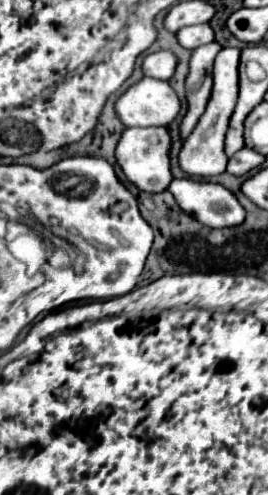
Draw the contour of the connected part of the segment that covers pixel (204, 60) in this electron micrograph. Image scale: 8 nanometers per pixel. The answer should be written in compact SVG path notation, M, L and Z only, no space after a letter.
M219 42L205 44L197 50L193 50L191 56L191 70L185 80L185 90L187 90L187 114L181 122L181 138L185 140L191 130L197 126L201 114L207 108L207 100L211 98L211 84L213 84L213 62L217 52L223 46Z

